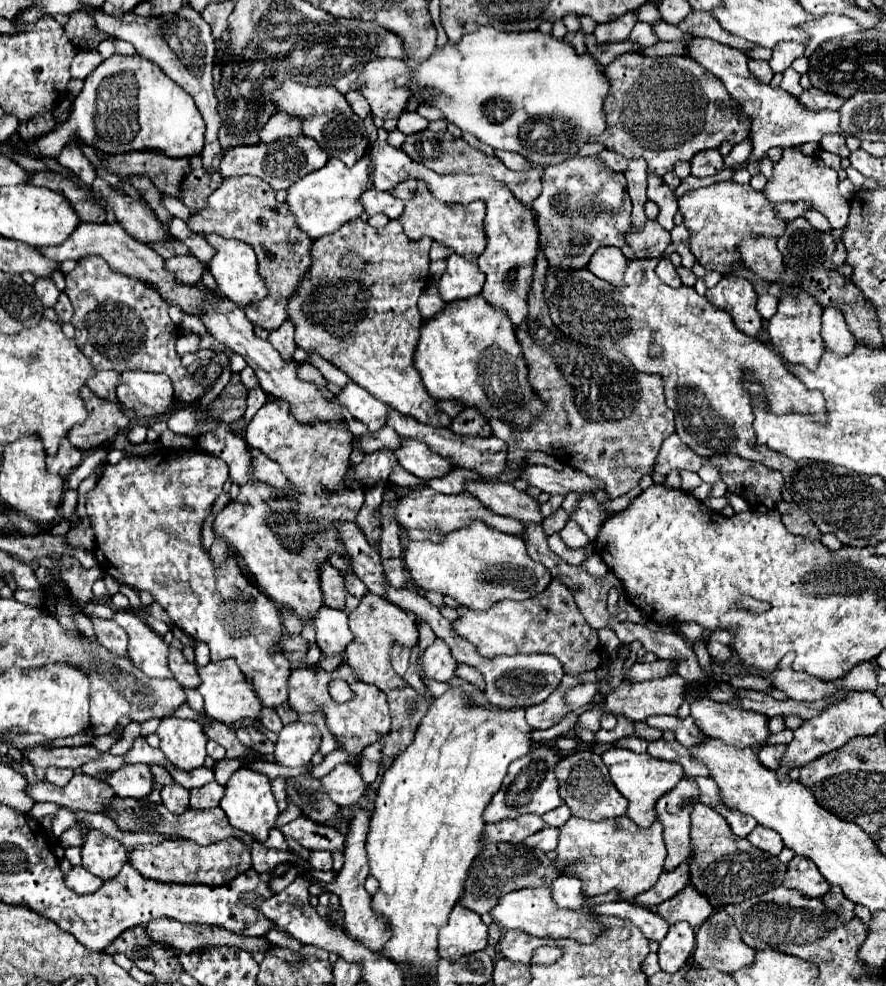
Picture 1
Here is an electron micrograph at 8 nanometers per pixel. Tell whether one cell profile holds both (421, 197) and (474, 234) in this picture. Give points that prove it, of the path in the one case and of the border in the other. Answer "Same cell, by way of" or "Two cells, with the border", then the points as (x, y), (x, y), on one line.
Same cell, by way of (448, 213)

